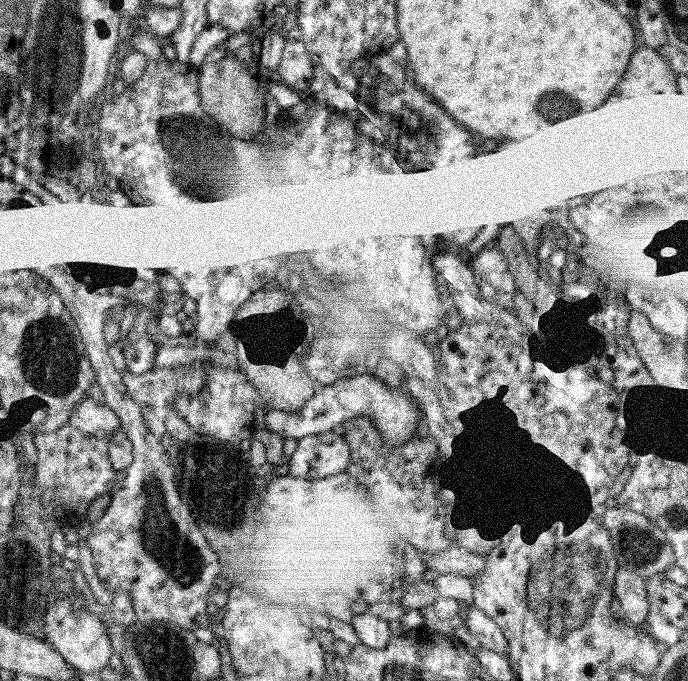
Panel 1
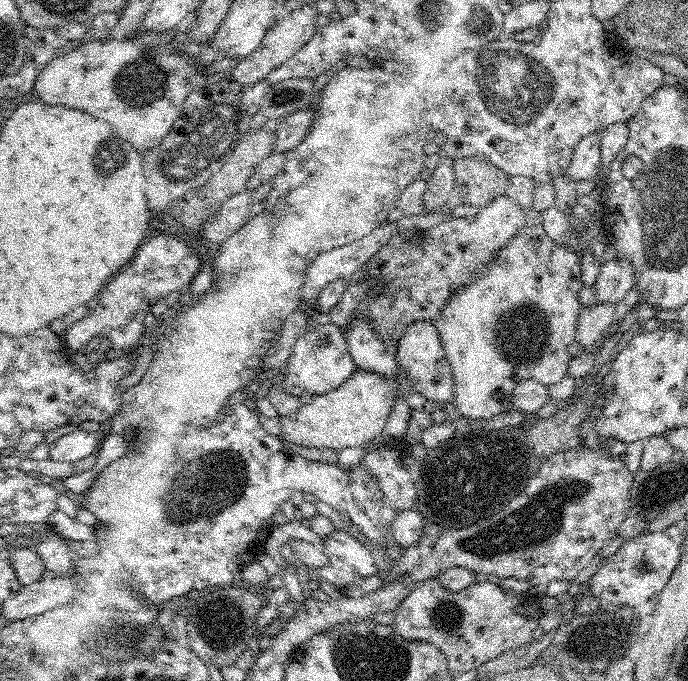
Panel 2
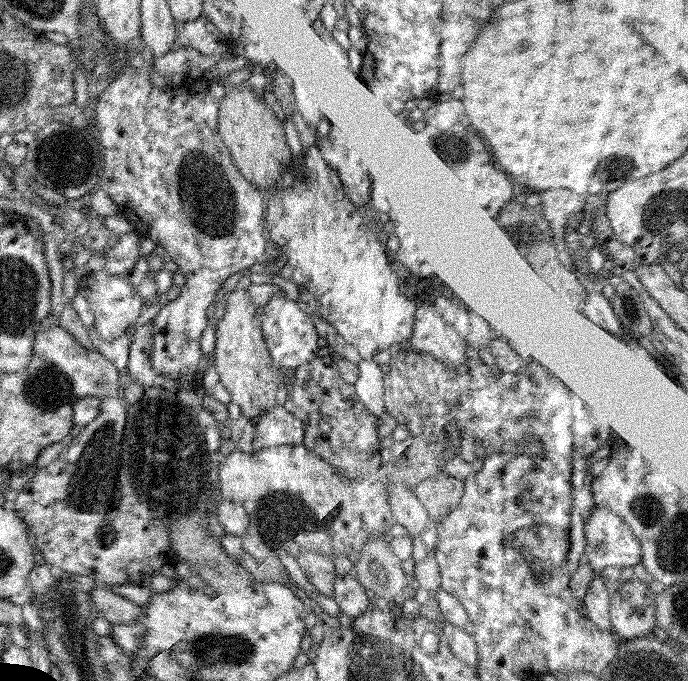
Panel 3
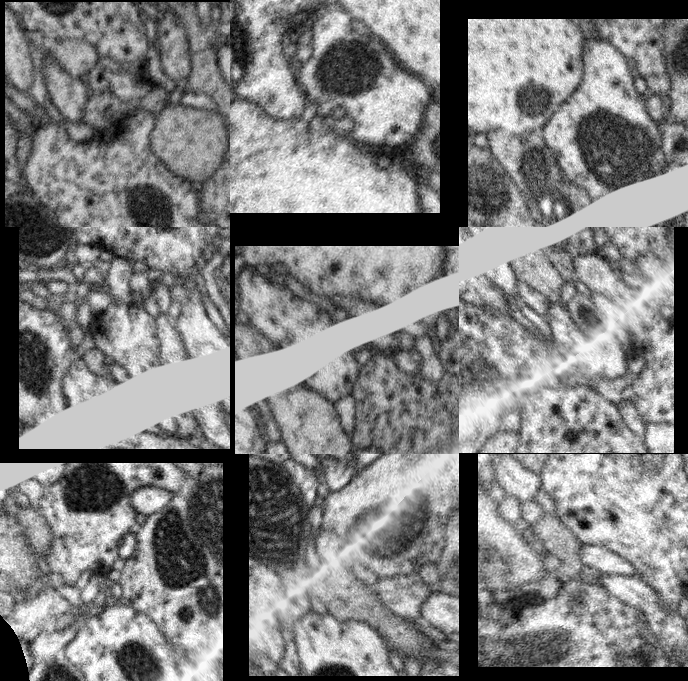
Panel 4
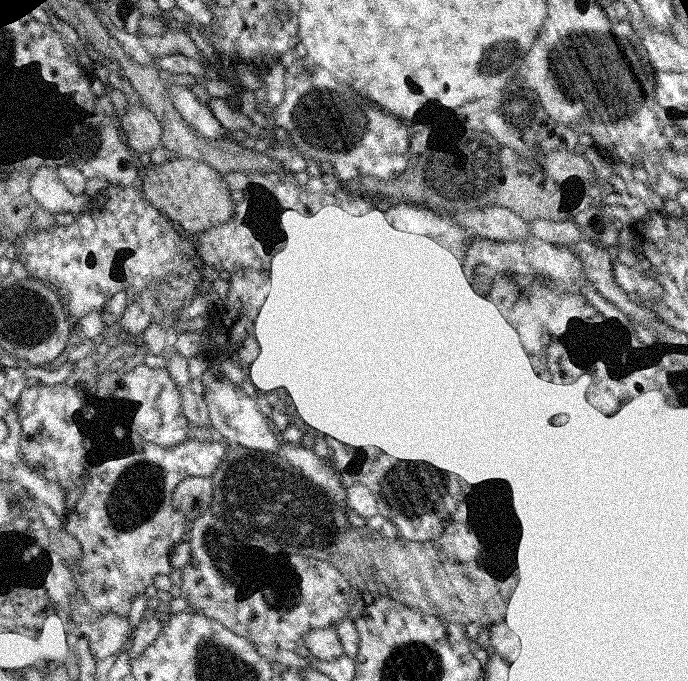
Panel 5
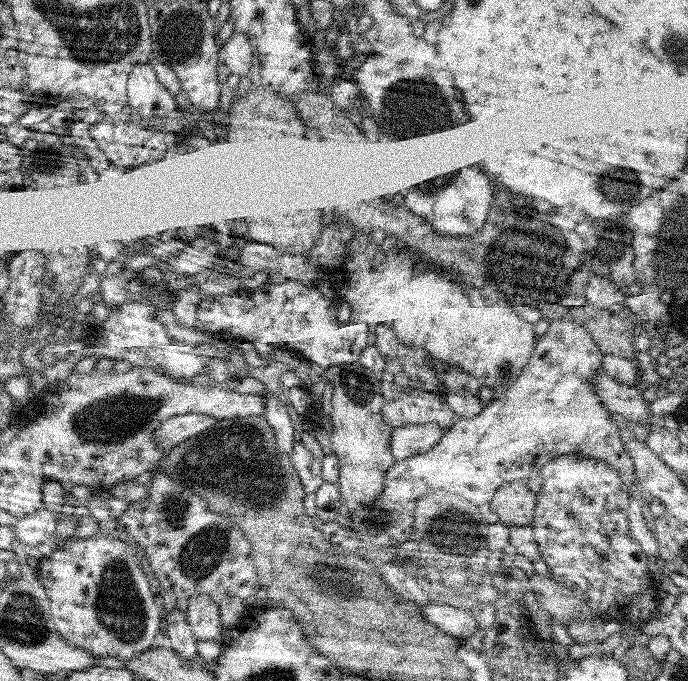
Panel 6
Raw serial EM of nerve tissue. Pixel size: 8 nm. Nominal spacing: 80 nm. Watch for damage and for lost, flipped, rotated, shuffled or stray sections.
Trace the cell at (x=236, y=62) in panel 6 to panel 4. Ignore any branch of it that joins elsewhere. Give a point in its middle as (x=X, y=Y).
(x=174, y=44)

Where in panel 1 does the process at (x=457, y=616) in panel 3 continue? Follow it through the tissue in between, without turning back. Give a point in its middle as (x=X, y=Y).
(x=488, y=633)

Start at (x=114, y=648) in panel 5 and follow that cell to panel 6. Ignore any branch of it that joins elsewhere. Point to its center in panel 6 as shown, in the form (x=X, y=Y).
(x=30, y=532)

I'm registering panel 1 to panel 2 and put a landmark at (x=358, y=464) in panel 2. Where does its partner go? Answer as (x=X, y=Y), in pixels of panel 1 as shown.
(x=232, y=376)

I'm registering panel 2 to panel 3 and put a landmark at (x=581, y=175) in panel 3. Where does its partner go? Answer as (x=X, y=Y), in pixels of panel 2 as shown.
(x=124, y=176)

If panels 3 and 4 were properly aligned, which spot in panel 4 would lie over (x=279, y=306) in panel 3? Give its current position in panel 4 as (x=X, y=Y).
(x=260, y=300)

